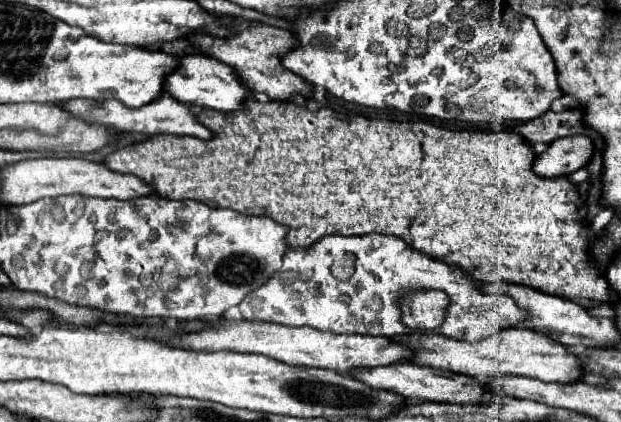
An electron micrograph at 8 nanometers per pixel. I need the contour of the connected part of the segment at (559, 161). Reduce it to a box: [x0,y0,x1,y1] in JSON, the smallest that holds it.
[534,134,594,178]

